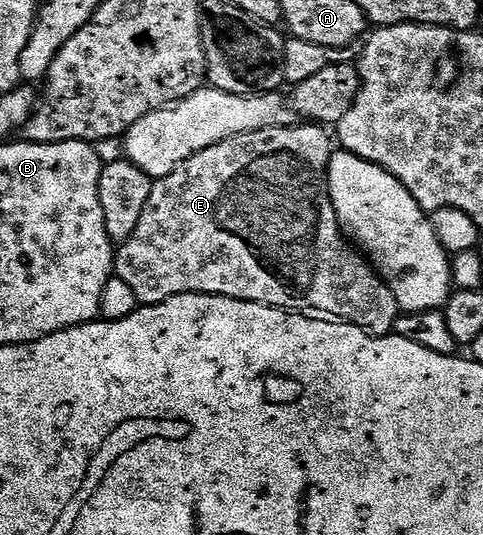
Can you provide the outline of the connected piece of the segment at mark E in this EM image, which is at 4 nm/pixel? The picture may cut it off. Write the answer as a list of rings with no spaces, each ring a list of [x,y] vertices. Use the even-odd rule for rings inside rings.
[[[318,124],[273,126],[267,130],[257,130],[251,134],[229,138],[220,144],[212,144],[204,148],[204,152],[196,152],[196,156],[188,156],[188,160],[184,160],[175,170],[168,172],[168,176],[154,182],[152,196],[148,196],[148,204],[144,204],[144,213],[140,216],[140,224],[136,224],[136,232],[132,232],[129,240],[117,247],[114,255],[116,277],[124,280],[124,284],[129,284],[132,292],[136,292],[139,303],[147,306],[155,306],[157,302],[163,302],[177,294],[219,294],[225,298],[274,306],[278,310],[313,312],[330,320],[349,322],[350,325],[363,330],[365,334],[371,334],[373,338],[384,338],[394,333],[394,325],[400,317],[396,296],[392,296],[381,274],[351,245],[343,234],[341,226],[338,225],[338,217],[326,183],[326,170],[330,166],[332,153],[332,138],[322,130],[325,129]]]

